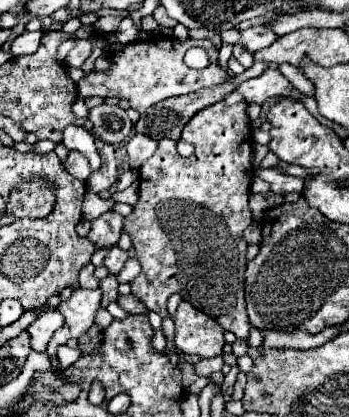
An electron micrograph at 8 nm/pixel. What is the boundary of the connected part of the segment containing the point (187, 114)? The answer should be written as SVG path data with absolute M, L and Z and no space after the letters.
M223 83L223 85L211 87L211 89L201 89L201 91L189 93L189 95L165 99L161 103L149 107L149 111L145 111L141 115L141 119L133 125L133 129L155 141L161 141L165 137L179 141L179 135L181 135L181 129L185 127L185 123L197 111L201 111L201 107L209 107L209 105L221 101L223 95L229 91L235 91L235 85Z

